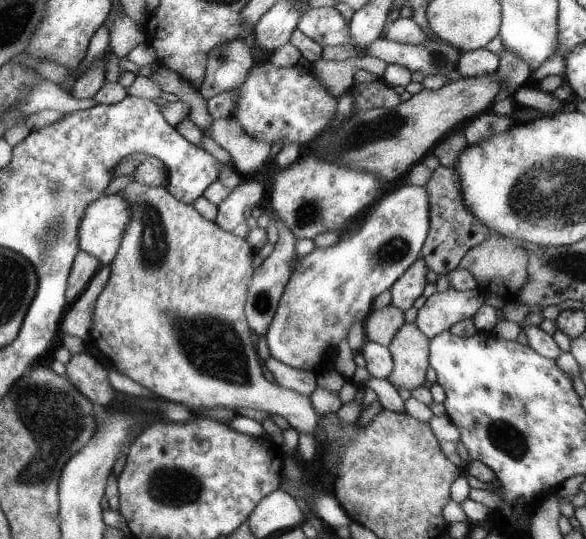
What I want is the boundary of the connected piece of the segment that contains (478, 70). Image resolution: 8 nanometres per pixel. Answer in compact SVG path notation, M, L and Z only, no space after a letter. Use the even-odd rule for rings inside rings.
M487 48L462 53L458 61L458 72L463 78L485 76L497 72L501 67L502 57L489 52Z

